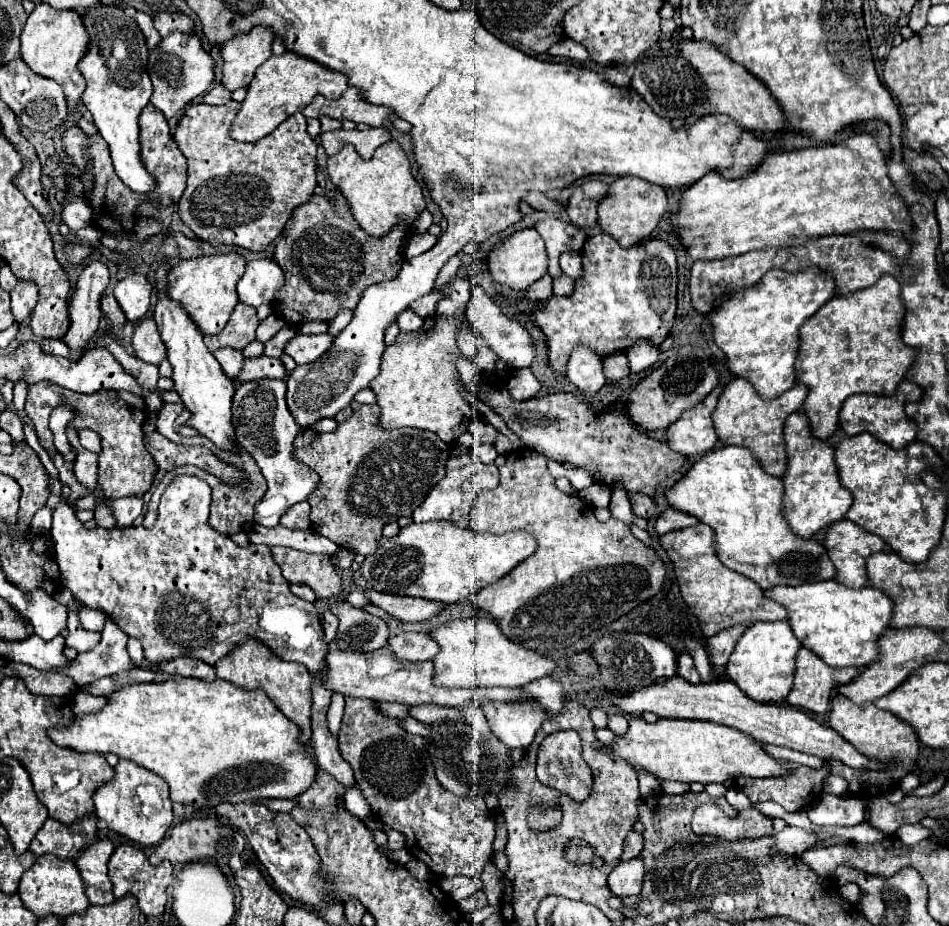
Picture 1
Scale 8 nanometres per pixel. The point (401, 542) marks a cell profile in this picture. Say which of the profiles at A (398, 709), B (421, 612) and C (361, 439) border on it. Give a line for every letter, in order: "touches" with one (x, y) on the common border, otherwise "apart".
A: apart
B: touches (404, 595)
C: touches (378, 548)

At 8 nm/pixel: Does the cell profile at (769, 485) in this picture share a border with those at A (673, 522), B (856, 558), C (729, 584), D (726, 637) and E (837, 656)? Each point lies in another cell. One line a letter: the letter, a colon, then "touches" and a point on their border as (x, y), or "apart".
A: touches (686, 512)
B: touches (830, 559)
C: touches (723, 562)
D: apart
E: touches (799, 585)

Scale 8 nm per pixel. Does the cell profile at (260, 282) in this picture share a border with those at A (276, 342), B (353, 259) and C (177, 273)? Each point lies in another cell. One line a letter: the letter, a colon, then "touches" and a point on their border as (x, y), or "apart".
A: apart
B: touches (284, 278)
C: touches (238, 281)

